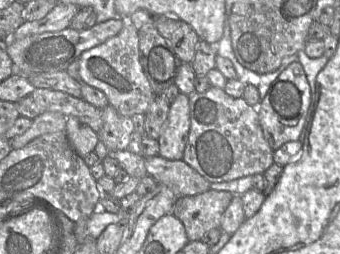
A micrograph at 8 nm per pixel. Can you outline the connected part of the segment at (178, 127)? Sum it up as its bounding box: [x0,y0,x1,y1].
[158,93,189,160]

